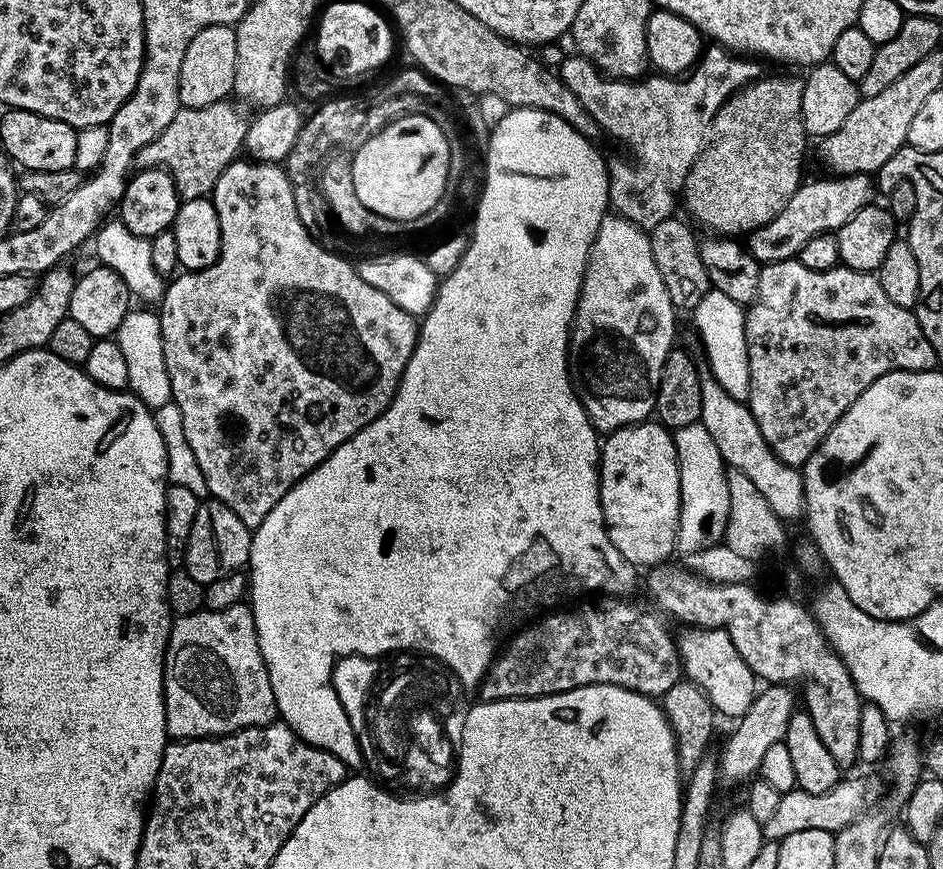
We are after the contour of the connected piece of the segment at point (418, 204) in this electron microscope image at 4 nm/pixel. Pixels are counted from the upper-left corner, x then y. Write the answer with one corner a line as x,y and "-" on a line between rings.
401,114
380,132
373,132
355,149
352,169
354,191
369,210
374,210
374,214
382,214
382,218
407,222
426,215
440,204
440,199
445,199
447,170
450,169
450,146
438,122
419,114

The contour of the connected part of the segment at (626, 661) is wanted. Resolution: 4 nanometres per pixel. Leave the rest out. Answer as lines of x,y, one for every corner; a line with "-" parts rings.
592,598
589,600
592,600
589,604
580,604
577,608
565,607
563,610
549,611
535,622
521,627
499,649
496,659
492,661
487,674
480,681
479,699
484,702
533,700
539,696
562,694
591,684
622,686
643,696
664,697
666,690
670,690
670,686
674,686
682,678
680,649
674,636
668,633
667,626
654,613
631,604
631,599

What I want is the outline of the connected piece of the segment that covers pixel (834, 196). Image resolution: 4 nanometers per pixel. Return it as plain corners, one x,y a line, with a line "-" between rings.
833,175
832,180
812,180
801,183
800,189
792,195
790,202
766,226
754,229
746,240
746,247
761,265
773,264
799,257
802,246
823,232
836,232
858,210
873,203
874,180
871,175

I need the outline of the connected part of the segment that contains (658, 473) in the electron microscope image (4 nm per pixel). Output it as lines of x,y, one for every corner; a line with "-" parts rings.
645,422
642,424
631,424
625,428
620,428
616,432
607,433
600,449
600,505
604,515
604,525
608,528
610,542
618,546
618,554
622,554
624,560
630,563
643,566
659,566
669,559
668,556
673,551
677,551
676,532
680,528
680,467
676,461
676,442
673,433
659,422

